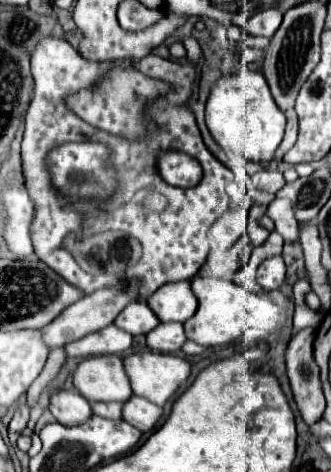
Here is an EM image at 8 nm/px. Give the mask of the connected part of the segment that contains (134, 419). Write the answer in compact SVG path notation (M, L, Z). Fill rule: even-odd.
M133 395L127 403L123 403L123 419L143 433L151 431L155 427L161 413L163 413L161 407L153 405L151 401L147 401L143 397L137 397L137 395Z

